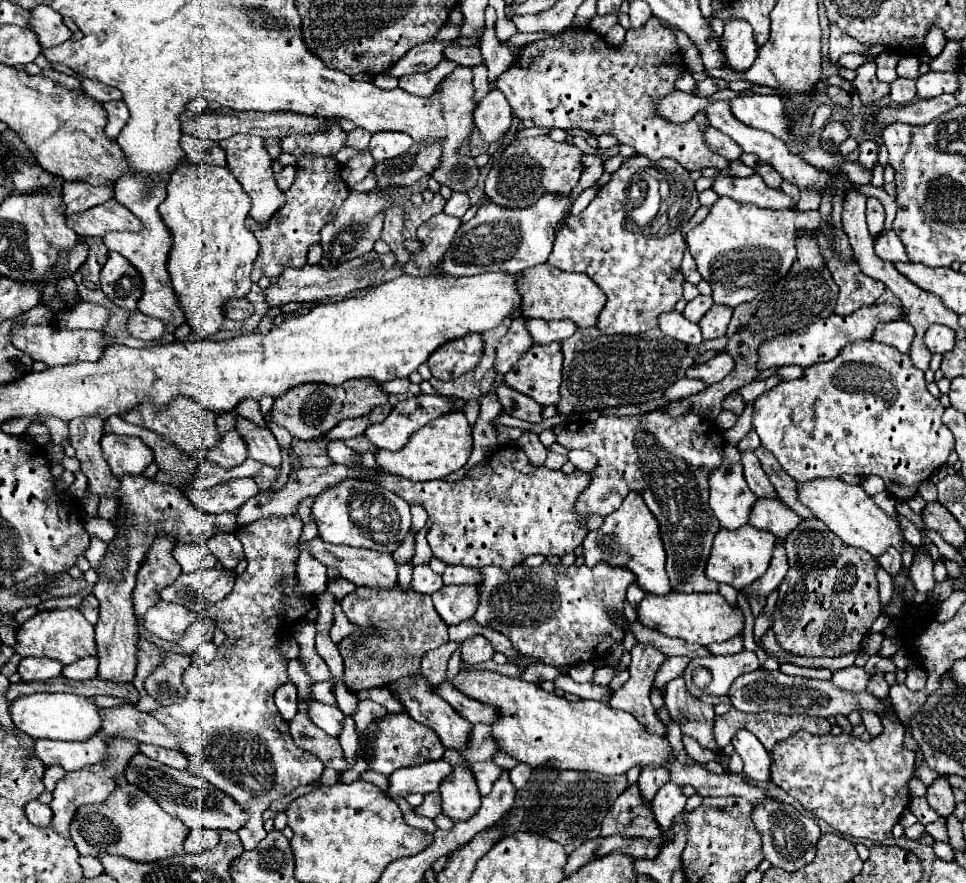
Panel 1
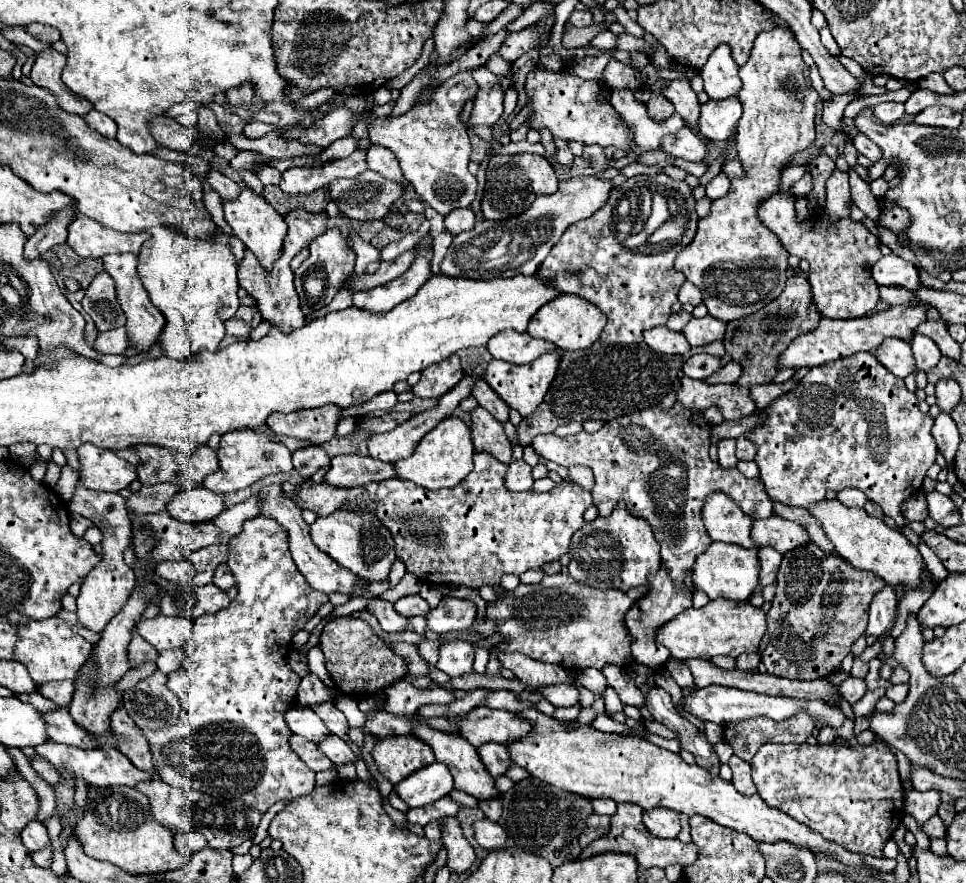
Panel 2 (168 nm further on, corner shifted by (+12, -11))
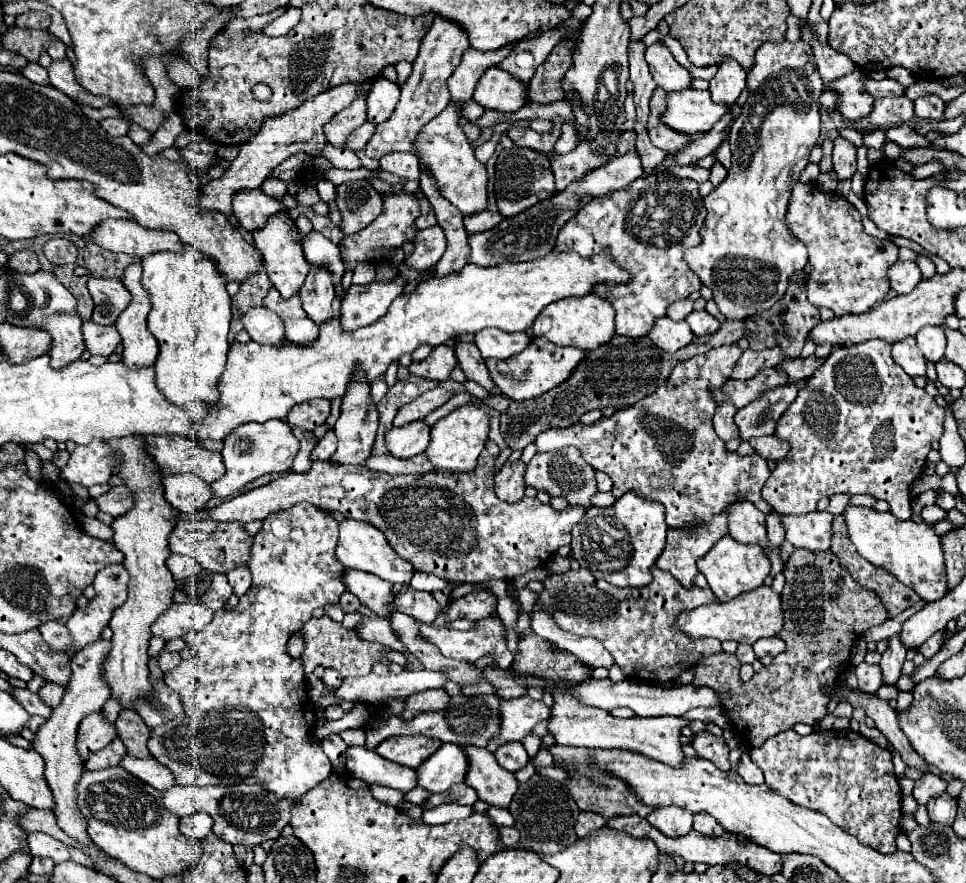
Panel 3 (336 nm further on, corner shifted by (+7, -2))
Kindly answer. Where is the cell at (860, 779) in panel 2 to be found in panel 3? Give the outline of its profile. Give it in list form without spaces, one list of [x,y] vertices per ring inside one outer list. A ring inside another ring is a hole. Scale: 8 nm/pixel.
[[[785,730],[763,746],[751,748],[751,760],[763,770],[765,782],[787,800],[823,812],[831,822],[857,836],[865,846],[891,854],[901,820],[901,788],[893,772],[891,752],[853,730],[825,730],[799,736]]]

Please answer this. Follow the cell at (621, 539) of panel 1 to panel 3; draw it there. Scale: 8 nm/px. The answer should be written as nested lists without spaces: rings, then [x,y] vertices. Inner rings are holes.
[[[635,492],[623,494],[613,506],[609,508],[589,508],[585,516],[573,528],[573,542],[571,542],[571,556],[579,562],[581,568],[587,568],[595,578],[607,580],[613,586],[647,586],[651,576],[651,566],[657,562],[657,556],[665,548],[665,534],[667,524],[663,518],[663,506],[653,500],[643,500]]]

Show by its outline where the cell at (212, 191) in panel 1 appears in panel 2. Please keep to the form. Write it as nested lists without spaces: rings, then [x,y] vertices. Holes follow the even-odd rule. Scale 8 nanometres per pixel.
[[[166,225],[146,229],[146,231],[150,233],[150,241],[144,243],[144,247],[138,255],[138,271],[142,275],[150,301],[166,317],[166,327],[158,339],[164,355],[170,359],[192,359],[200,351],[216,351],[220,341],[226,335],[224,321],[232,319],[240,307],[236,255],[230,249],[230,237],[220,227],[214,233],[214,237],[198,239],[198,241],[182,237],[182,233],[178,233],[178,229],[170,229]]]

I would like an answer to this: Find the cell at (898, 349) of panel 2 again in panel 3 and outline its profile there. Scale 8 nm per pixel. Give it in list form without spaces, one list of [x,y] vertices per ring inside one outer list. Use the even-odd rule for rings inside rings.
[[[905,338],[893,344],[893,360],[909,374],[909,376],[925,376],[927,360],[917,348],[915,338]]]

